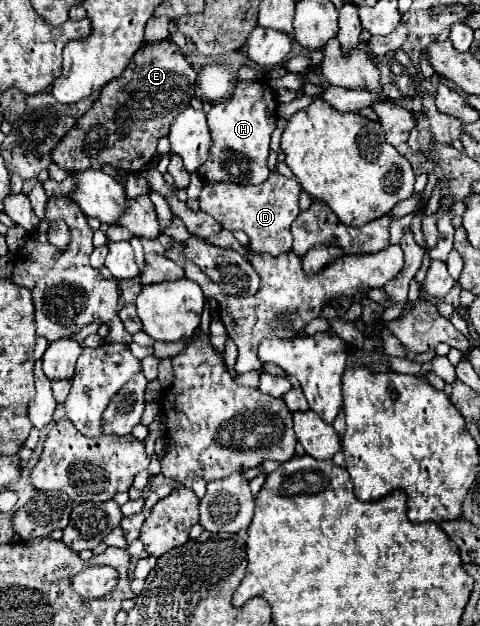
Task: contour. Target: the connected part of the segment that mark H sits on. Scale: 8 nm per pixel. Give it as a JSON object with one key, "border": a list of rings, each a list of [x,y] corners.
{"border":[[[240,81],[232,93],[230,99],[222,101],[222,103],[214,103],[212,109],[208,111],[208,127],[212,131],[212,149],[208,153],[208,161],[204,165],[200,165],[200,169],[196,171],[204,181],[230,181],[236,185],[260,185],[268,179],[270,171],[268,171],[268,153],[270,153],[270,133],[276,127],[276,93],[260,83],[260,81]]]}

